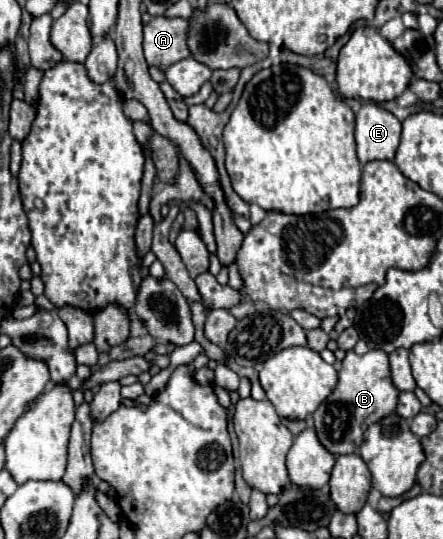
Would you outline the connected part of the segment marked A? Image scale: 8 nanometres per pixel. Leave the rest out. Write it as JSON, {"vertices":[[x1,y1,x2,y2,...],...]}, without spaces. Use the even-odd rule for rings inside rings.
{"vertices":[[153,18,143,26,143,52,149,66,167,70,171,64,189,56,185,44,189,20,185,18]]}

